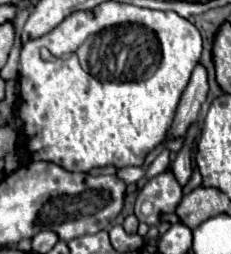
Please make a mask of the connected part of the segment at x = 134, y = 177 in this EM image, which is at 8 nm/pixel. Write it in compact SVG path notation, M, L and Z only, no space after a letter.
M124 167L118 171L118 177L124 179L126 183L138 183L140 177L144 177L146 167Z

